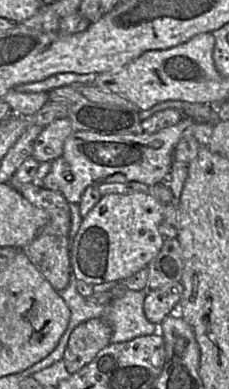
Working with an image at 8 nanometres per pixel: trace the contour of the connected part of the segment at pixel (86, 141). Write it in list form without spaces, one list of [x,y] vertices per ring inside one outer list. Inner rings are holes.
[[[184,117],[176,125],[153,134],[103,135],[90,131],[73,131],[65,140],[62,157],[70,167],[70,175],[62,189],[69,203],[79,204],[88,186],[99,184],[140,182],[154,185],[169,177],[176,145],[183,131],[195,121]]]

